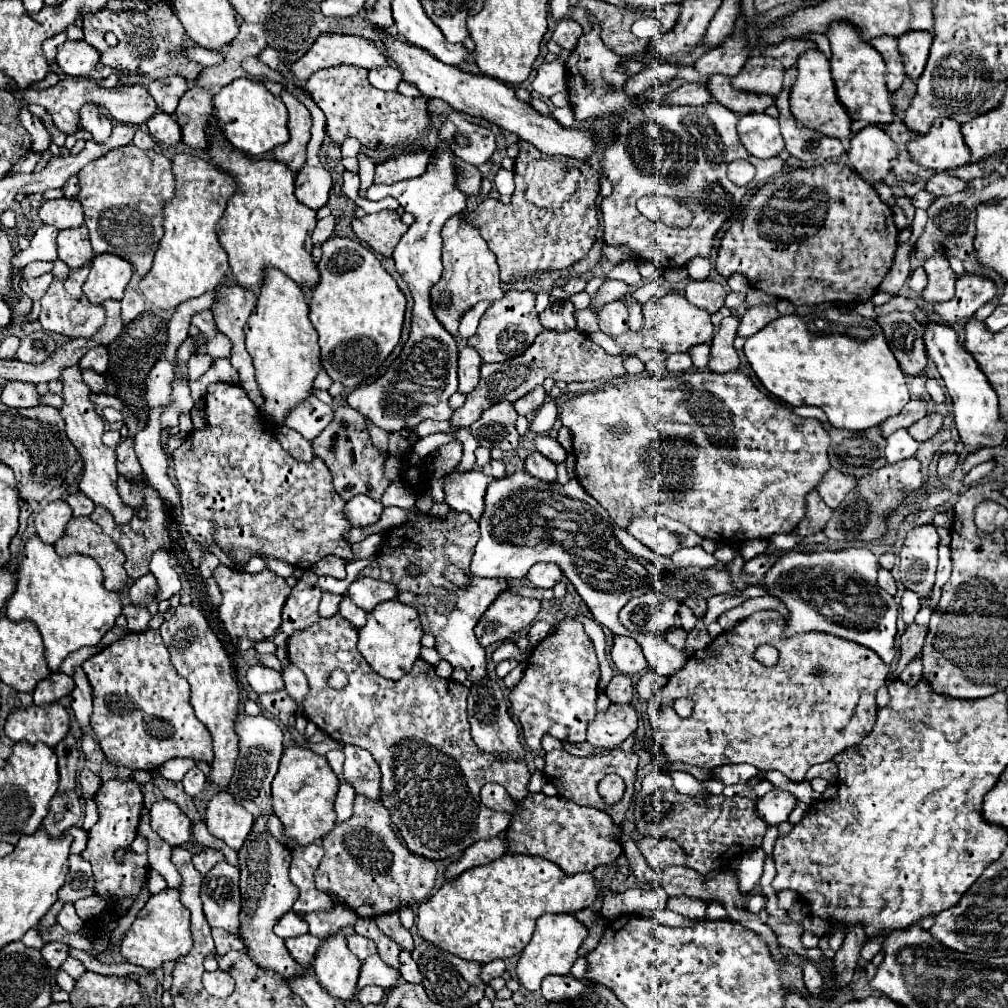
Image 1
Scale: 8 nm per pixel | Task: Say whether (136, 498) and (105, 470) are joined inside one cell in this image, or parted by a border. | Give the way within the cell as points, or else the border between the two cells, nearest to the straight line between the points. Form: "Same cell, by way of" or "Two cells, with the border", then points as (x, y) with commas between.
Two cells, with the border (95, 506), (102, 506), (108, 509), (114, 516), (116, 523), (129, 524), (133, 520), (134, 510), (121, 500), (117, 492), (119, 475)

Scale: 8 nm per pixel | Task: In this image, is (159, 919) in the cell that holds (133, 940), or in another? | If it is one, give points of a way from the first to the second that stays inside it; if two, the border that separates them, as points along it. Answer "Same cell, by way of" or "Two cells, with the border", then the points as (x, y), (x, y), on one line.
Same cell, by way of (144, 930)

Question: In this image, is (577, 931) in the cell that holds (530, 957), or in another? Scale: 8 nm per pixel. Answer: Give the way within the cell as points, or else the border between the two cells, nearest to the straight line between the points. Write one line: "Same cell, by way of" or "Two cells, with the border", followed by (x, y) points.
Same cell, by way of (534, 961), (553, 948)

